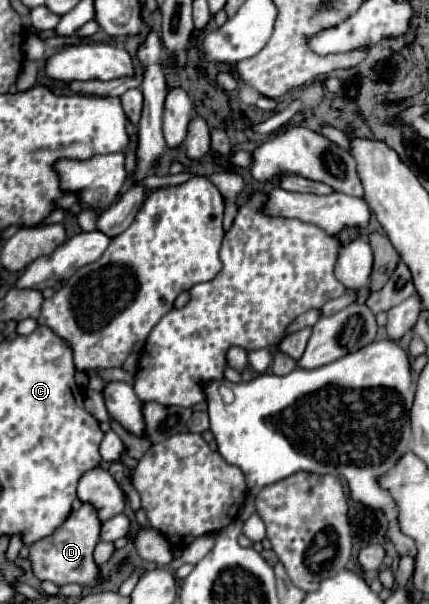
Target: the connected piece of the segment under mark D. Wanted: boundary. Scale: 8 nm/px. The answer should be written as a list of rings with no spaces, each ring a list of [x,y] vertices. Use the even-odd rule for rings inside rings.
[[[82,504],[82,508],[78,512],[72,512],[70,518],[60,528],[56,528],[50,536],[30,546],[30,562],[34,576],[38,580],[50,580],[58,586],[74,584],[74,582],[92,584],[98,574],[98,566],[92,560],[92,550],[98,540],[100,540],[98,514],[90,504]]]

